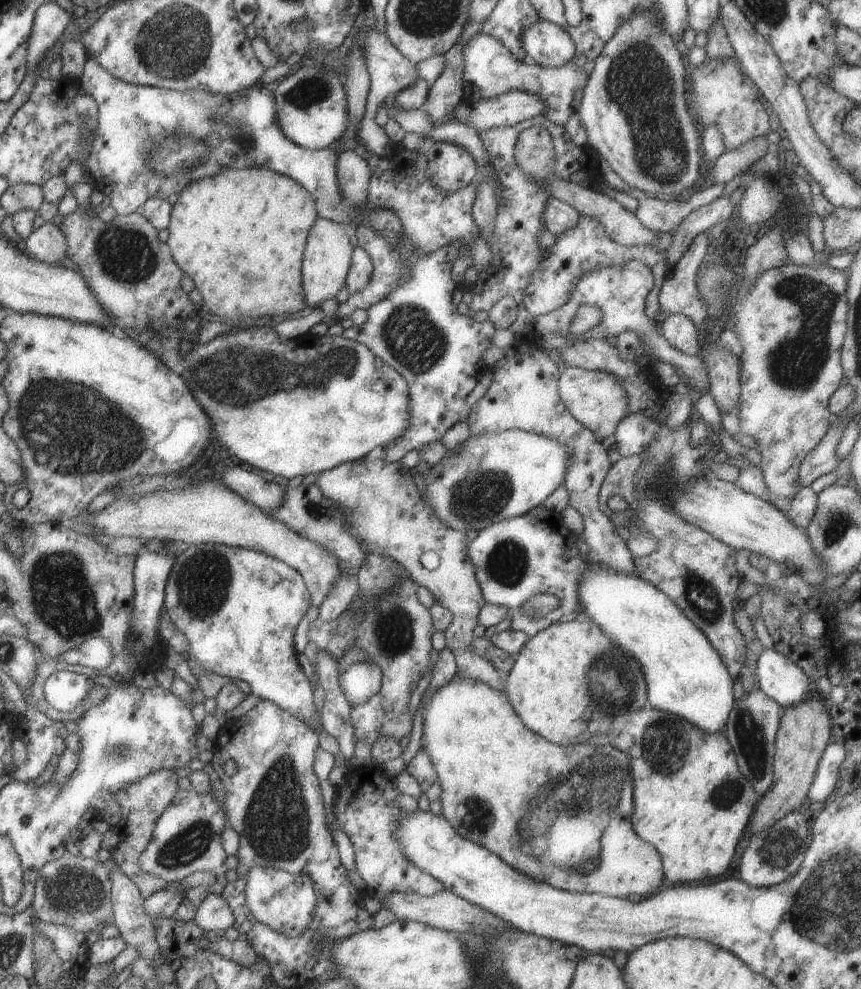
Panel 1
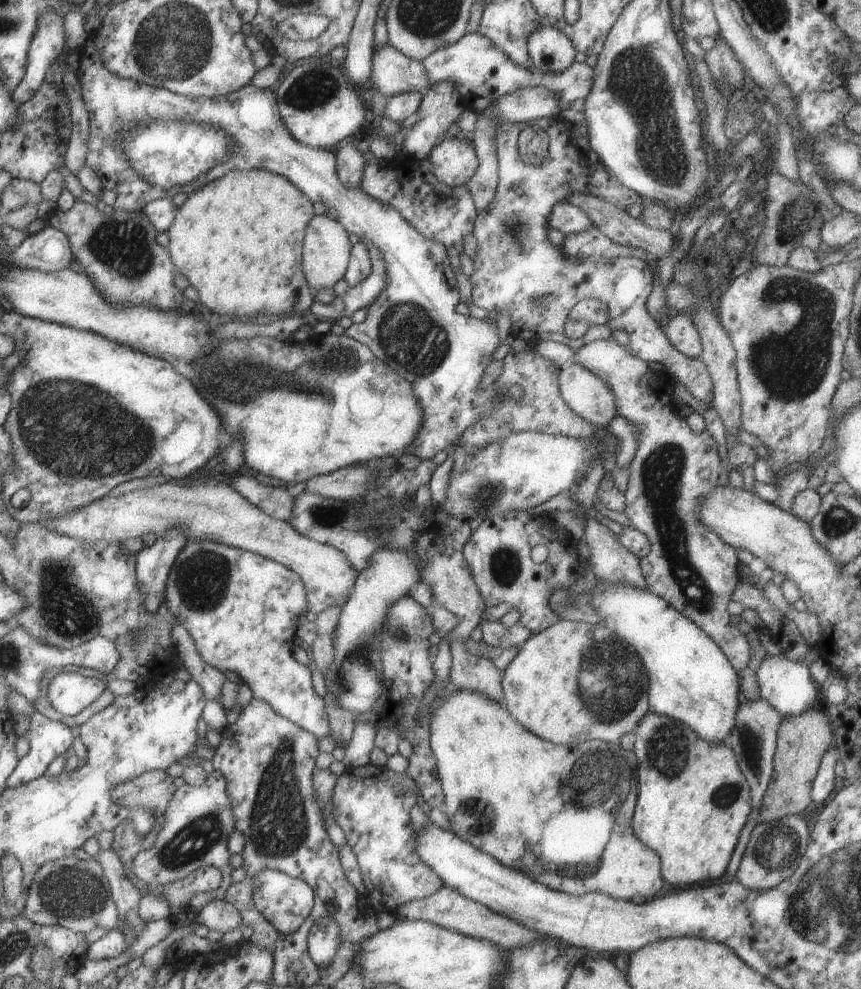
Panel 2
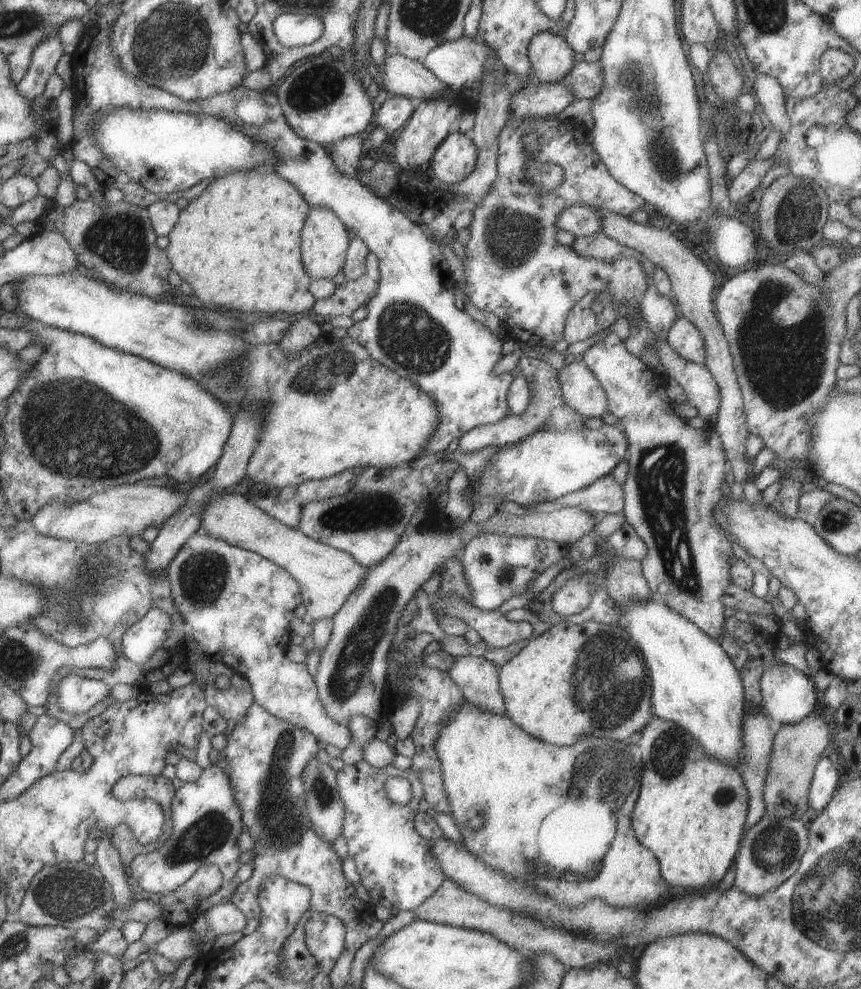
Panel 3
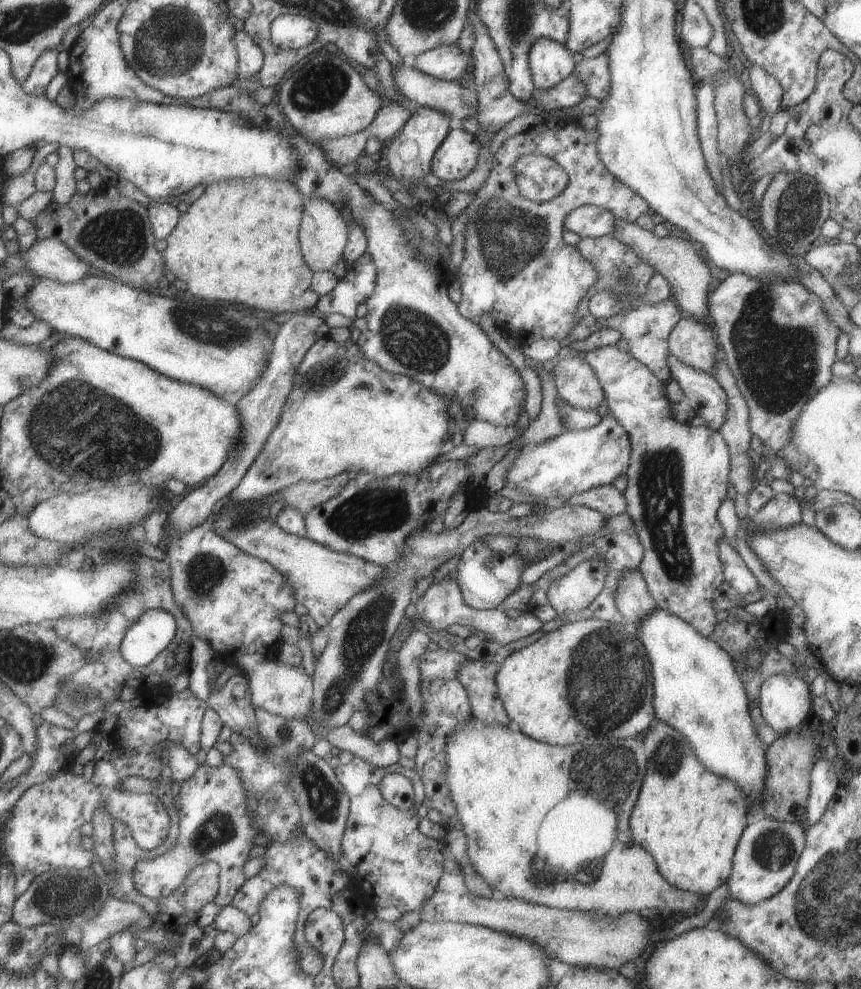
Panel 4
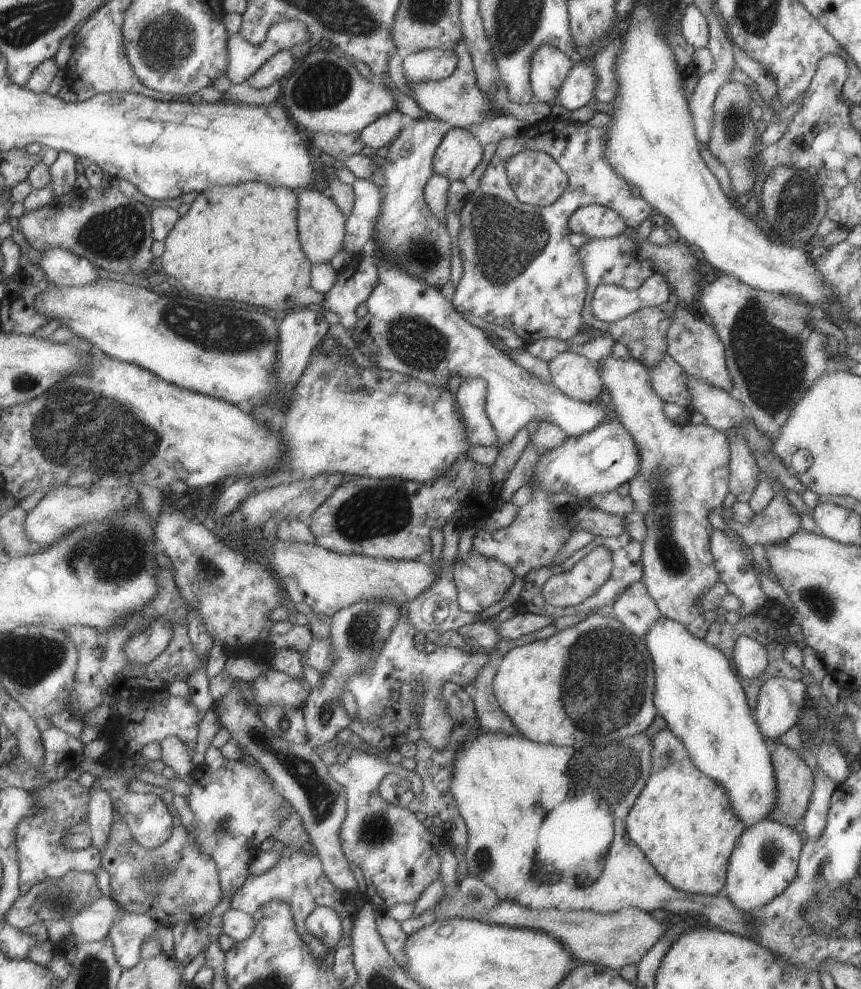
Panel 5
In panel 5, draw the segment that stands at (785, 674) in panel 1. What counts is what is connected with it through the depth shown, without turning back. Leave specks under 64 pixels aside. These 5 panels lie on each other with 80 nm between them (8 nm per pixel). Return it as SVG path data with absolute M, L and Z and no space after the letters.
M765 679L758 690L755 716L763 738L777 739L795 726L805 702L806 688L800 680Z

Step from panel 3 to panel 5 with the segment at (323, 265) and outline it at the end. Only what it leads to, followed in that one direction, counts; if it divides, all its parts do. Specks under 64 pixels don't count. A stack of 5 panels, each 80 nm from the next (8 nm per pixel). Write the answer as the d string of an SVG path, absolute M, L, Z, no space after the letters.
M299 189L297 193L296 227L301 250L310 264L329 263L329 260L342 249L344 239L344 220L346 219L323 192L311 189Z

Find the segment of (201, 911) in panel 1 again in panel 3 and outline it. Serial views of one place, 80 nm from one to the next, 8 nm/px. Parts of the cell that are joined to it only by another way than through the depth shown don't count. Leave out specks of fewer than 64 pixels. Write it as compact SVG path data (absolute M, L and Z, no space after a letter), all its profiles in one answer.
M231 902L210 906L204 915L208 930L214 934L239 932L245 926L246 918Z

